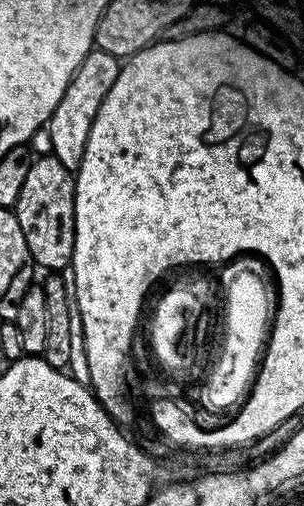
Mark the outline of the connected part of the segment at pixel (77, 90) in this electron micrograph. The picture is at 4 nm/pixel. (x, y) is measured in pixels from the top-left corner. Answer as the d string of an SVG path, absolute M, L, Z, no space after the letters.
M93 48L86 60L82 60L78 72L74 72L66 92L62 92L62 100L58 100L58 108L54 108L46 127L50 132L51 157L56 158L62 168L73 172L79 170L86 152L86 140L90 140L90 128L94 128L94 116L98 116L102 100L106 100L110 88L114 88L120 67L116 58Z

